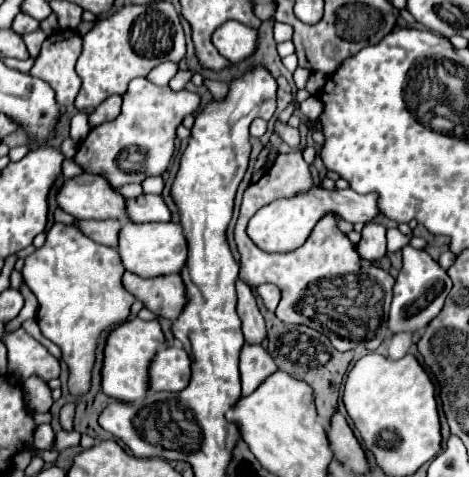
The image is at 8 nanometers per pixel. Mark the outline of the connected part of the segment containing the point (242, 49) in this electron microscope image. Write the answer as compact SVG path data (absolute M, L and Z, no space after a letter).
M235 20L223 22L211 36L213 46L221 56L229 62L239 62L255 52L257 46L257 30L239 24Z

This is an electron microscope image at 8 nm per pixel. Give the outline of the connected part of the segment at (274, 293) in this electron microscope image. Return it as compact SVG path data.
M261 284L259 288L257 288L257 292L259 292L259 296L263 298L263 304L267 306L267 310L275 310L277 308L277 304L279 304L279 298L281 298L281 294L279 294L279 288L275 286L275 284Z

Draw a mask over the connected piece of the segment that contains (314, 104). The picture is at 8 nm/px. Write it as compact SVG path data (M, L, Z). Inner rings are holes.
M309 96L307 100L303 100L299 104L299 112L303 116L307 116L309 120L317 120L321 116L321 112L323 112L323 104L321 104L321 100L317 96Z

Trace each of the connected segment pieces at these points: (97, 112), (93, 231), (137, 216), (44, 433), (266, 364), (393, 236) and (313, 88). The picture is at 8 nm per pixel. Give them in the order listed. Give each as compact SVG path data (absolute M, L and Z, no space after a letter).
M111 96L109 100L105 100L101 104L101 108L95 108L91 114L89 114L89 126L95 128L103 122L111 122L119 116L121 112L121 98L119 96Z
M75 220L73 224L91 240L117 248L117 236L121 230L119 220Z
M141 194L137 198L125 198L125 214L129 222L167 222L171 220L169 208L155 194Z
M40 424L35 431L33 444L41 450L52 450L55 434L50 424Z
M247 342L243 344L241 354L239 354L239 372L241 372L243 396L251 394L275 370L277 370L277 366L263 344L247 344Z
M399 228L387 230L387 250L401 250L413 235L405 235L399 232Z
M311 72L311 75L306 83L305 89L311 94L316 95L319 93L325 82L327 80L327 75L323 74L322 72Z

